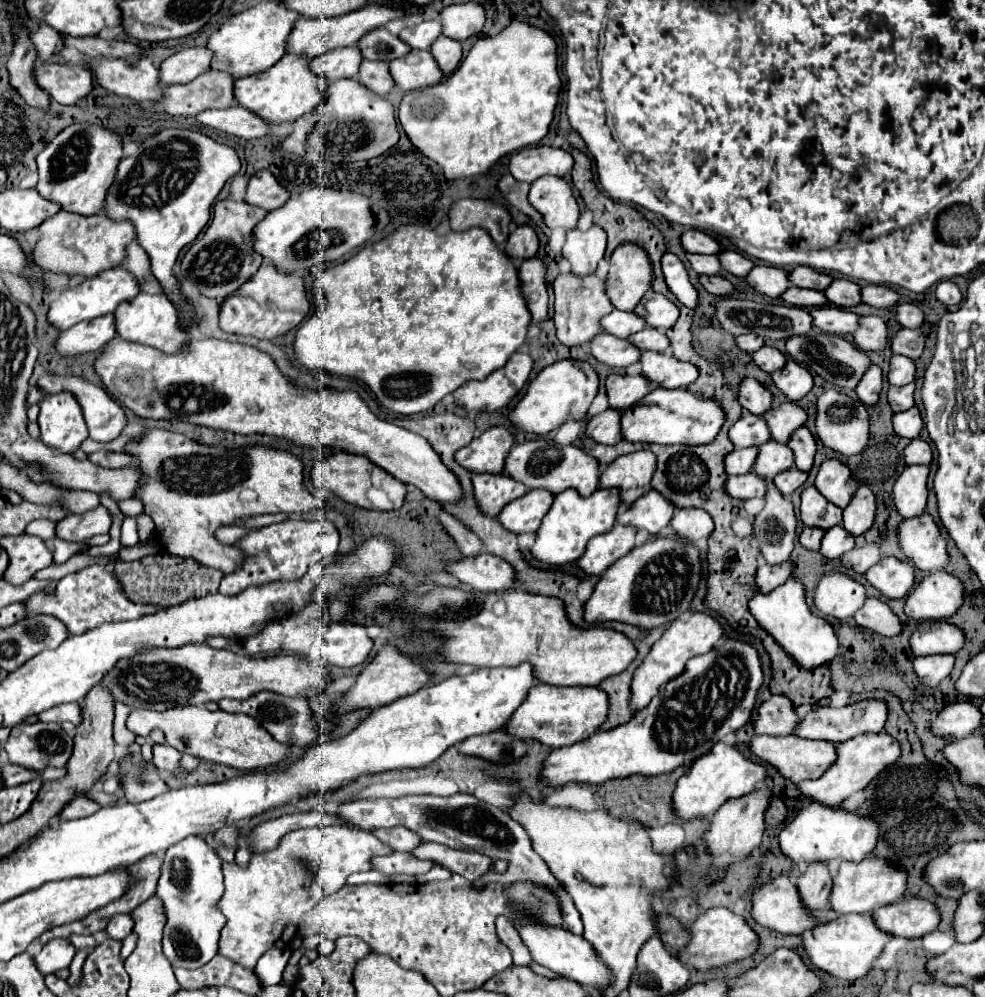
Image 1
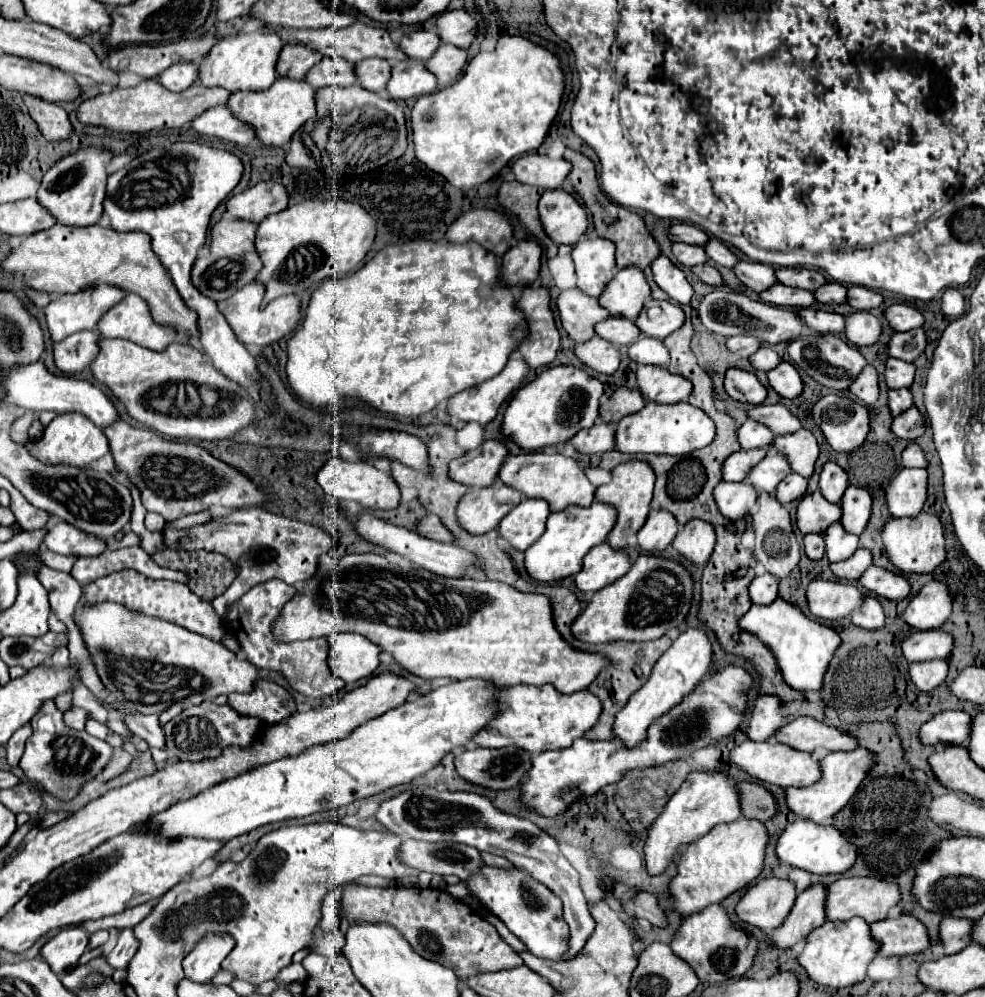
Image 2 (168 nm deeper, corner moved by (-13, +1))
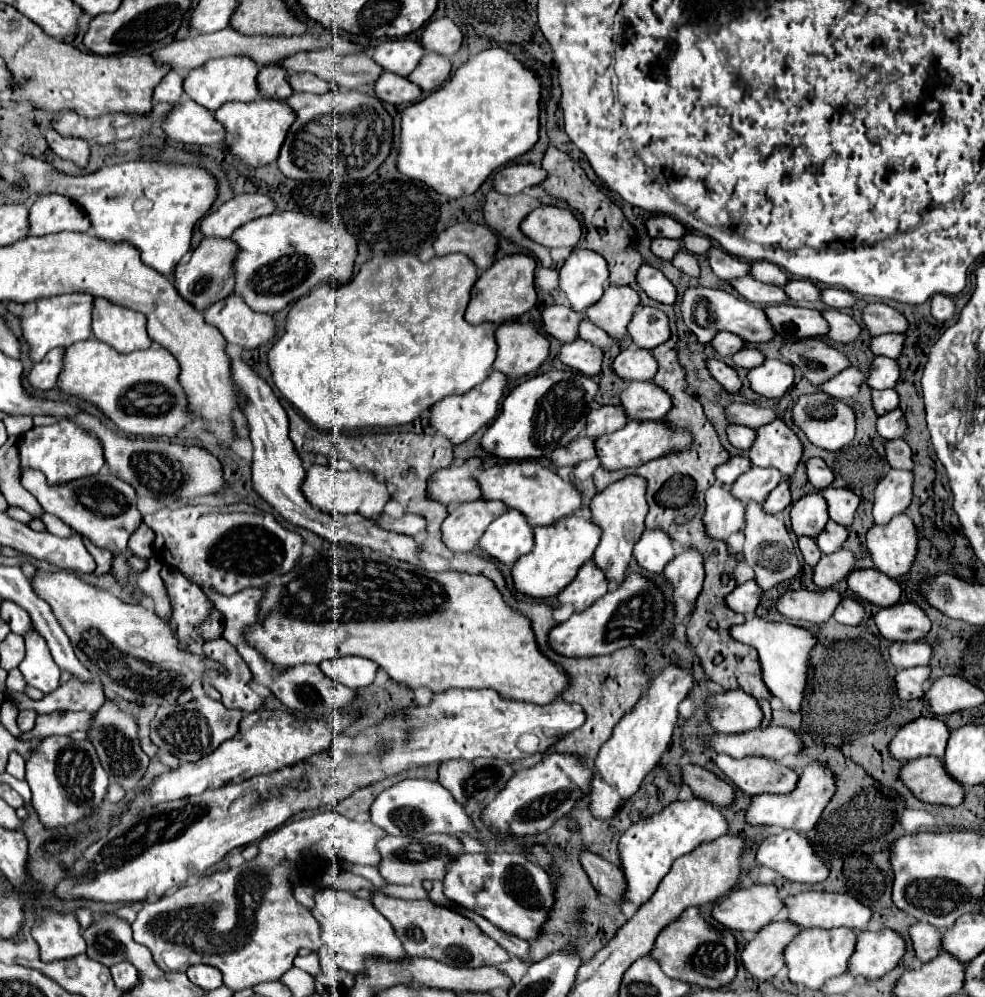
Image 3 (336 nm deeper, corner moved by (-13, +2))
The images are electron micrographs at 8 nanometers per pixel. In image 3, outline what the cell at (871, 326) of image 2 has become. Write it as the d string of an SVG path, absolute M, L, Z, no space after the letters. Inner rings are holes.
M829 309L829 311L823 311L823 317L829 323L829 333L825 335L827 339L837 341L837 343L851 343L851 341L859 339L861 327L857 325L857 321L851 315L841 313L837 309Z

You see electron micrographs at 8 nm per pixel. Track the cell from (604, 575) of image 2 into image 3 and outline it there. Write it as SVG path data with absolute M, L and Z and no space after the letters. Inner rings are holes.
M587 561L581 565L581 573L577 573L577 577L569 583L569 589L559 593L559 601L573 603L575 611L583 611L607 593L607 585L609 581L605 581L605 573L601 573L593 561Z

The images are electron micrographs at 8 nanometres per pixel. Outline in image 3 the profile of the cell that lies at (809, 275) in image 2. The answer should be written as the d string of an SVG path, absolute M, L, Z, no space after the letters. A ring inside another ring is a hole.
M755 261L755 263L751 263L751 277L759 279L763 283L779 285L779 287L783 287L785 281L789 281L787 273L781 267L777 267L773 263L767 263L767 261Z

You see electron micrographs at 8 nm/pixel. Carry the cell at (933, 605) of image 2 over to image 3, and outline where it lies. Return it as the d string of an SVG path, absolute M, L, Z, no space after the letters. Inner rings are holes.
M913 601L881 609L875 615L875 623L881 635L889 641L917 641L931 629L927 613Z

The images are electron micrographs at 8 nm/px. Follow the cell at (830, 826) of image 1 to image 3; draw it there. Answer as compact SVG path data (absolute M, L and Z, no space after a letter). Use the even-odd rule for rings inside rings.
M793 829L769 835L757 849L757 861L769 869L779 871L785 879L799 883L819 883L825 881L825 877L829 875L829 865L825 865L825 859L813 849L813 843L807 839L807 835L797 833Z

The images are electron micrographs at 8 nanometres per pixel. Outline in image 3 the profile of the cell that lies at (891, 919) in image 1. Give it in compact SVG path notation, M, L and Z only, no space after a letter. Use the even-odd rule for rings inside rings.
M893 929L863 931L849 961L849 973L877 979L895 969L905 953L907 943L899 933L893 933Z

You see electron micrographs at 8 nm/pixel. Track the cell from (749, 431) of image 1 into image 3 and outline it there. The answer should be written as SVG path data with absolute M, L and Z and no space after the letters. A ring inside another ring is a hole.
M729 425L727 427L727 435L729 435L731 445L741 449L741 451L747 451L749 445L753 445L753 437L757 437L753 429L743 427L743 425Z

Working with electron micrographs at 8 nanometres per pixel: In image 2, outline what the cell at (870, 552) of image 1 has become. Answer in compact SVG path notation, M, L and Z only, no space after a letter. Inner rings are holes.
M857 548L857 552L849 560L829 564L829 568L841 580L859 580L859 576L871 566L871 562L873 562L871 552L865 548Z

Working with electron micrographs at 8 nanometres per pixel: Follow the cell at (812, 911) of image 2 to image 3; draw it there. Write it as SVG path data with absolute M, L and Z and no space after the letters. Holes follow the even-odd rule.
M785 917L765 925L741 953L745 969L763 981L773 979L773 975L785 965L781 957L781 953L785 953L785 945L789 945L797 933L801 933L801 929L797 929L797 925L789 925Z

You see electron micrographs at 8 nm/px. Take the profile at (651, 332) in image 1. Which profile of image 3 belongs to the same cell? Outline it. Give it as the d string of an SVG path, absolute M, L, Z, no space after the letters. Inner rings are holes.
M627 347L615 357L613 369L627 381L651 381L657 373L657 359L653 357L651 349Z

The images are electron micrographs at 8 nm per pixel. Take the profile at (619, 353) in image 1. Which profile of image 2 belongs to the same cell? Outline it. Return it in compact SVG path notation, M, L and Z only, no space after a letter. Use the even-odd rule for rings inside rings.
M591 338L575 346L575 356L581 364L601 374L613 374L619 368L619 350L603 338Z

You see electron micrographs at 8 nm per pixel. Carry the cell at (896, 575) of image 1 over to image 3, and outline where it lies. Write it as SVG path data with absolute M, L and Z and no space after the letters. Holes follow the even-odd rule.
M855 569L849 573L847 583L857 597L881 607L895 605L901 597L899 583L877 569Z

